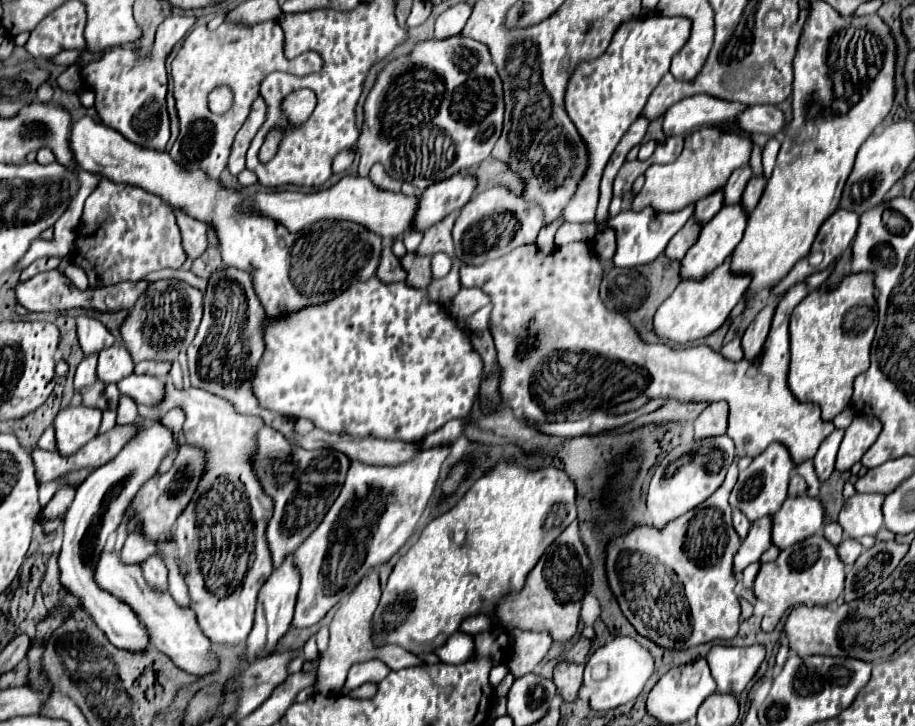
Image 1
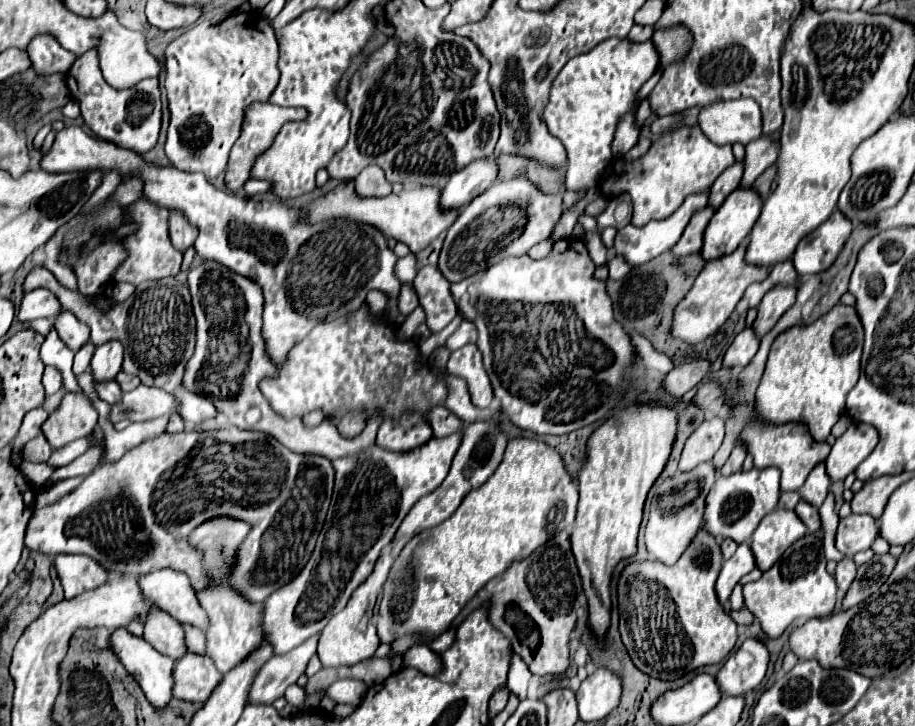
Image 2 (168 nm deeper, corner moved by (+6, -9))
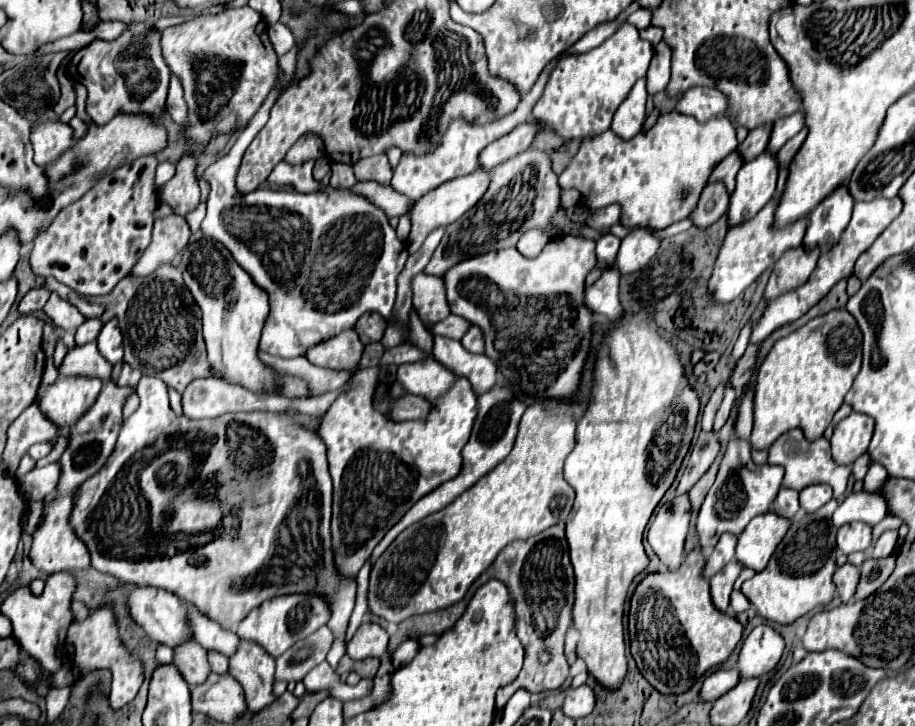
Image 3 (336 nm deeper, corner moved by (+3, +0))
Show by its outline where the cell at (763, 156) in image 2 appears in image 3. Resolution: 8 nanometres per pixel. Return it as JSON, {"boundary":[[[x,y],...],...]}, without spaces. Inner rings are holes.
{"boundary":[[[794,113],[794,115],[786,117],[786,119],[778,119],[778,123],[774,123],[774,127],[772,127],[772,133],[770,133],[770,141],[768,141],[766,151],[772,153],[772,155],[776,155],[780,151],[780,147],[788,139],[792,139],[802,127],[804,127],[802,113]]]}

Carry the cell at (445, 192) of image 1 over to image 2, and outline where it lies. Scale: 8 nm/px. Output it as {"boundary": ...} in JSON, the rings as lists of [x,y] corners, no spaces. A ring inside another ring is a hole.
{"boundary":[[[493,158],[473,160],[449,178],[449,184],[441,194],[441,206],[447,210],[467,206],[497,180],[497,174],[499,166]]]}

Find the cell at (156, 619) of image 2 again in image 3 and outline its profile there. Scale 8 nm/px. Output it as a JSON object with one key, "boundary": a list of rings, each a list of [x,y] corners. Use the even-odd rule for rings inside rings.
{"boundary":[[[186,639],[178,647],[174,647],[174,665],[178,667],[188,685],[202,683],[210,673],[206,649],[194,639]]]}

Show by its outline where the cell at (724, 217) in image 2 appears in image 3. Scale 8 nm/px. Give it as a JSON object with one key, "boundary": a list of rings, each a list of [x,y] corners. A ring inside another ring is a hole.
{"boundary":[[[766,151],[762,155],[758,155],[758,159],[752,159],[750,163],[742,165],[742,169],[736,175],[736,189],[730,193],[730,205],[728,205],[728,213],[726,213],[728,227],[736,227],[738,223],[748,221],[772,199],[774,189],[776,189],[776,177],[778,177],[776,157],[766,155]]]}

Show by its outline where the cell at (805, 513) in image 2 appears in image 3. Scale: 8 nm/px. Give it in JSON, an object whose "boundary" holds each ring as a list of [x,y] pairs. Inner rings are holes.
{"boundary":[[[868,491],[852,493],[846,497],[844,503],[834,511],[832,525],[840,527],[844,523],[852,521],[864,521],[868,525],[878,525],[888,515],[888,507],[884,503],[884,497]]]}

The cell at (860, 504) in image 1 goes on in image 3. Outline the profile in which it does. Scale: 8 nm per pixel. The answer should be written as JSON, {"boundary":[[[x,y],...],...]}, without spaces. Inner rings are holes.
{"boundary":[[[846,523],[838,529],[838,547],[842,553],[852,553],[852,551],[864,551],[870,547],[872,539],[872,527],[868,523]]]}

